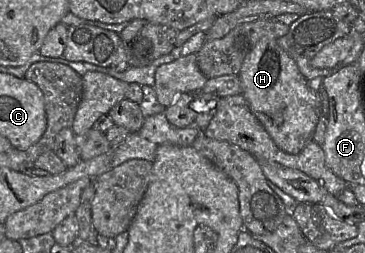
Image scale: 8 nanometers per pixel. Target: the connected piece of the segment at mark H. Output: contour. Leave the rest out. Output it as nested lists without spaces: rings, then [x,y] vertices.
[[[261,39],[245,57],[238,77],[242,95],[275,144],[287,153],[298,154],[312,140],[320,101],[296,62],[278,45],[277,39]]]

